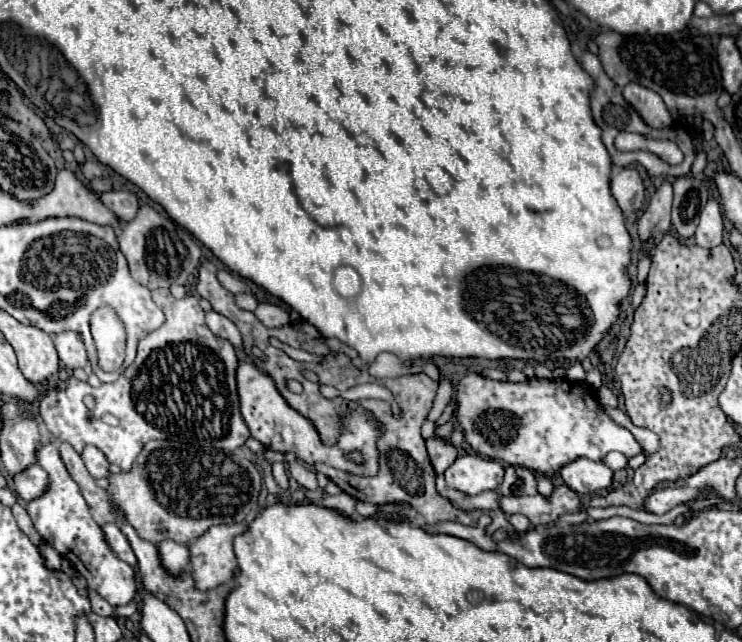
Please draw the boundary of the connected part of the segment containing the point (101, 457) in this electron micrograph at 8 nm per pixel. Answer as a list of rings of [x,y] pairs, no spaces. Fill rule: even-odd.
[[[94,445],[86,447],[86,451],[82,453],[82,459],[84,459],[84,463],[86,463],[86,467],[88,467],[92,477],[100,479],[100,477],[108,477],[110,475],[110,469],[108,469],[110,463],[108,463],[106,455],[98,447],[94,447]]]

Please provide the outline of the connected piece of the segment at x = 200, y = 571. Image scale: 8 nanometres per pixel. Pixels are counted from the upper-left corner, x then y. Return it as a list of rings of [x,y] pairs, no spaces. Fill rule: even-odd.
[[[246,523],[210,527],[202,539],[196,539],[190,547],[190,571],[200,591],[214,589],[222,583],[230,583],[238,577],[238,561],[232,551],[236,535],[248,531]]]

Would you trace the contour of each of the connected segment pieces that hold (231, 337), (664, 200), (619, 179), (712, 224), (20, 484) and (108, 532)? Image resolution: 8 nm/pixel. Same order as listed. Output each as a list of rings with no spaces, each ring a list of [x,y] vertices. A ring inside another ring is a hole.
[[[208,311],[206,313],[206,325],[210,327],[210,331],[222,339],[228,339],[234,347],[242,347],[242,337],[240,331],[236,329],[236,325],[226,319],[224,315],[218,315],[216,311]]]
[[[664,181],[650,199],[646,213],[640,217],[638,233],[642,241],[650,241],[658,231],[670,229],[670,209],[672,209],[672,183]]]
[[[624,167],[612,175],[612,195],[626,215],[642,209],[646,191],[644,191],[644,183],[634,167]]]
[[[708,201],[706,207],[702,209],[700,225],[694,233],[694,241],[696,241],[696,245],[710,249],[710,247],[716,247],[718,243],[722,243],[722,233],[724,233],[722,209],[716,201]]]
[[[40,465],[30,467],[30,471],[22,471],[22,475],[18,475],[18,479],[12,479],[12,481],[14,481],[16,495],[24,501],[38,499],[40,495],[46,493],[46,489],[50,485],[48,473]]]
[[[104,523],[102,529],[104,529],[106,541],[108,541],[108,545],[112,547],[112,551],[114,551],[122,561],[126,561],[126,563],[130,563],[130,565],[136,565],[136,555],[134,555],[134,551],[132,551],[132,547],[130,547],[126,535],[124,535],[118,527],[114,527],[112,523]]]

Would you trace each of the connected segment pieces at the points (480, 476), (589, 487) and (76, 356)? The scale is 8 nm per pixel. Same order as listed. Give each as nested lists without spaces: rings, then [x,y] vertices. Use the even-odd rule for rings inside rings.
[[[462,455],[444,473],[448,487],[466,495],[478,495],[482,491],[494,491],[500,487],[504,467],[498,461],[482,459],[480,455]]]
[[[576,459],[574,463],[562,467],[560,475],[564,483],[580,495],[596,493],[612,485],[612,469],[604,463],[594,463],[590,459]]]
[[[66,331],[54,337],[54,345],[58,351],[60,361],[66,365],[66,369],[86,367],[86,349],[78,333]]]

